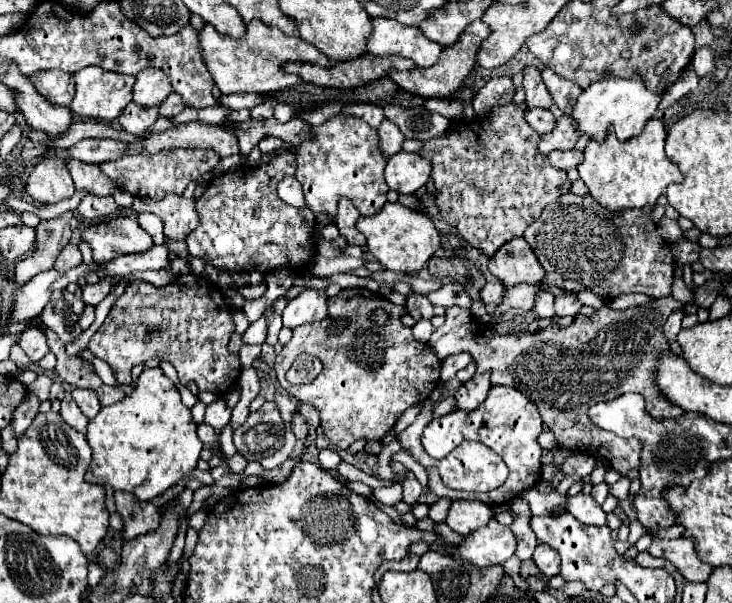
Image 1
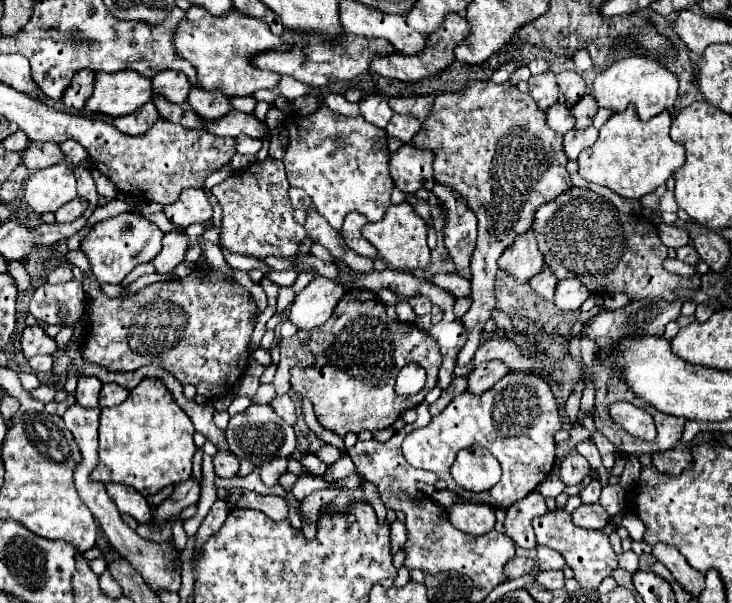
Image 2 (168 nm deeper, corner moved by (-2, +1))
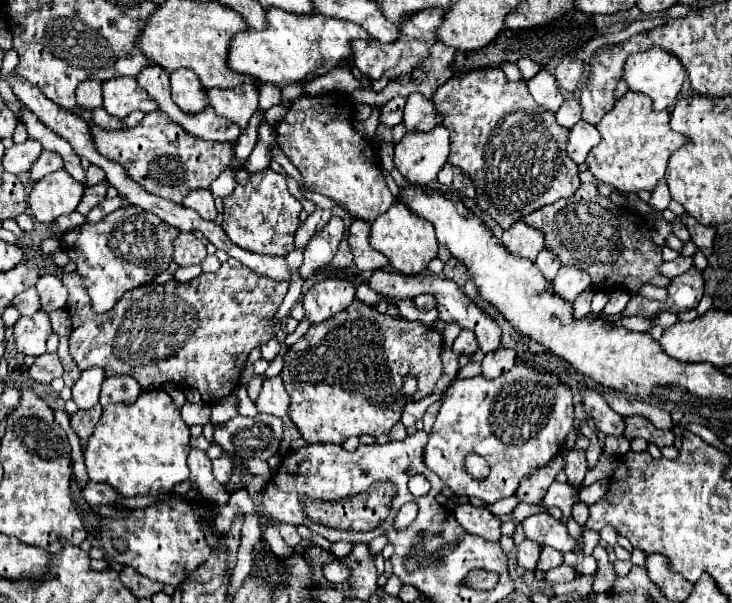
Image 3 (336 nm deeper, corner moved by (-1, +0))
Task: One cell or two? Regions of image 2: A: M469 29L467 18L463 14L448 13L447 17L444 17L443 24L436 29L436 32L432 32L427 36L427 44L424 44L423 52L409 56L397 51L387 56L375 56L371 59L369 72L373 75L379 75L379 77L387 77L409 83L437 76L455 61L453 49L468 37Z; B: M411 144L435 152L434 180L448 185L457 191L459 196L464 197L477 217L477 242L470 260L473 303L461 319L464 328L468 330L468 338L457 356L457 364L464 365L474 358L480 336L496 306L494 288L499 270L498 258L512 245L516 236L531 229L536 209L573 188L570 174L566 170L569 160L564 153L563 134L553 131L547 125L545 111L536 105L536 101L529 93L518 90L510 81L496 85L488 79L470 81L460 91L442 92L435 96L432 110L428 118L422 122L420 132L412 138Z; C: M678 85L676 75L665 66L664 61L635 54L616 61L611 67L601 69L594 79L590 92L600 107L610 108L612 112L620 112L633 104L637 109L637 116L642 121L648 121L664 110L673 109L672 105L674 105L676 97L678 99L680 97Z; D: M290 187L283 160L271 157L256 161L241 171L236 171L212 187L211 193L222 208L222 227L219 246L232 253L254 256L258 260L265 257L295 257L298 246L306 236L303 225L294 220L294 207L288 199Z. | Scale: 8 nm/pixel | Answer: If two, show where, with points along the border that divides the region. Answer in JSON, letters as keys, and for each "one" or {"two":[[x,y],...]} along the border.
{"A":"one","B":"one","C":"one","D":"one"}

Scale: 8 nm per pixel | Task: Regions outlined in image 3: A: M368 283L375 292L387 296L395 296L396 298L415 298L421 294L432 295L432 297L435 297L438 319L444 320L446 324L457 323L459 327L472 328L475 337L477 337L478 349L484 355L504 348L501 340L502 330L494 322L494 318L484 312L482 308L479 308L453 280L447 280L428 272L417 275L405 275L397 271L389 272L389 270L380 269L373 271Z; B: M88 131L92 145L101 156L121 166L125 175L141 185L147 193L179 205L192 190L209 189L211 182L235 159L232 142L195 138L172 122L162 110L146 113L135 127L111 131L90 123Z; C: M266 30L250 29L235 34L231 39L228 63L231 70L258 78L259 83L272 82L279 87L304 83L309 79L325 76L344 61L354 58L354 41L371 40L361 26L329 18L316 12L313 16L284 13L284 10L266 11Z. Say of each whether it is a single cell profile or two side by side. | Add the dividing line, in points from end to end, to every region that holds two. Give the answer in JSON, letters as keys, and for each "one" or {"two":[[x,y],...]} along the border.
{"A":"one","B":"one","C":"one"}

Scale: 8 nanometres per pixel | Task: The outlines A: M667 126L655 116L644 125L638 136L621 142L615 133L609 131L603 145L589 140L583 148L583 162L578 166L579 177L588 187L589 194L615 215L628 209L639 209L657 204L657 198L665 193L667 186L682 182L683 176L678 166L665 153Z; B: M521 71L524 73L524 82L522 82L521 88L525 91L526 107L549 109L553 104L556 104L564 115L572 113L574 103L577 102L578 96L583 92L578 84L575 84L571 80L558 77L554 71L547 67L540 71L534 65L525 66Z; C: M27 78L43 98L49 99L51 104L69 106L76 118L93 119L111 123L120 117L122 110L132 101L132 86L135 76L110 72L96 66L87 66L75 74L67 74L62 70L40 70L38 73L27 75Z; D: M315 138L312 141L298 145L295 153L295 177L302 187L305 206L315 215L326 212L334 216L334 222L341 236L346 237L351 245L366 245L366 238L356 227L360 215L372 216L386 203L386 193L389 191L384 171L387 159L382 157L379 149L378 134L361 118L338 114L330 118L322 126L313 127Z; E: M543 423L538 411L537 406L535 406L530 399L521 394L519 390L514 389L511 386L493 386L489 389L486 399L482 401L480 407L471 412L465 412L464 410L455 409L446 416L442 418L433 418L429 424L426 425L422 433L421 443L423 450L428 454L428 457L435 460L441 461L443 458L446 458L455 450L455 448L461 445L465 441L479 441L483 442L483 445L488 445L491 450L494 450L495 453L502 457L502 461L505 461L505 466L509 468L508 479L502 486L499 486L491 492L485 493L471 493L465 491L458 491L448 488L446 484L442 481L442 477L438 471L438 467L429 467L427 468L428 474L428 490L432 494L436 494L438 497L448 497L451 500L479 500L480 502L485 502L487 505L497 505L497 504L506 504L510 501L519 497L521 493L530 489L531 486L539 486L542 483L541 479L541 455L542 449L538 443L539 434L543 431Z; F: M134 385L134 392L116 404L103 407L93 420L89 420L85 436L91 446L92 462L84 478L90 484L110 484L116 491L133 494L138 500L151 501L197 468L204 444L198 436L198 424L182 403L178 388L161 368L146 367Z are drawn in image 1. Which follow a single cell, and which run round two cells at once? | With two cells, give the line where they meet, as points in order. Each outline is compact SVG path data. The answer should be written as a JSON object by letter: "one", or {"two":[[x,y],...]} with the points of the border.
{"A":"one","B":{"two":[[541,71],[540,74],[545,88],[554,103]]},"C":{"two":[[71,74],[74,93],[69,105]]},"D":{"two":[[360,214],[347,197],[342,197],[336,204],[334,215]]},"E":"one","F":"one"}

